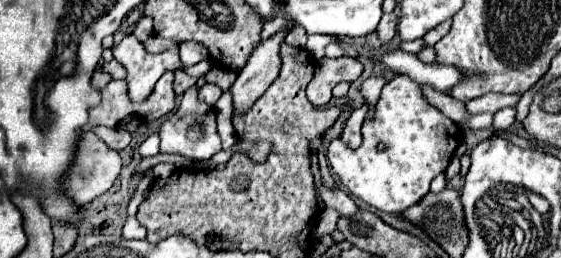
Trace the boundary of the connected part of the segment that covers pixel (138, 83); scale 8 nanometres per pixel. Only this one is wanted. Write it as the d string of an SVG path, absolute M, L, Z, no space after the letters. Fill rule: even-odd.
M126 35L118 45L112 47L112 53L114 53L114 59L126 69L128 95L130 95L132 101L144 101L144 99L152 93L156 81L158 81L166 71L182 69L182 71L185 71L190 76L199 78L212 68L212 65L210 65L208 61L202 61L202 63L198 63L194 66L185 67L182 65L182 61L180 61L180 57L178 57L178 47L172 47L172 49L168 49L168 51L164 51L164 53L158 53L158 55L150 55L150 53L146 53L144 45L142 45L134 35ZM148 83L154 83L154 85L148 85Z

